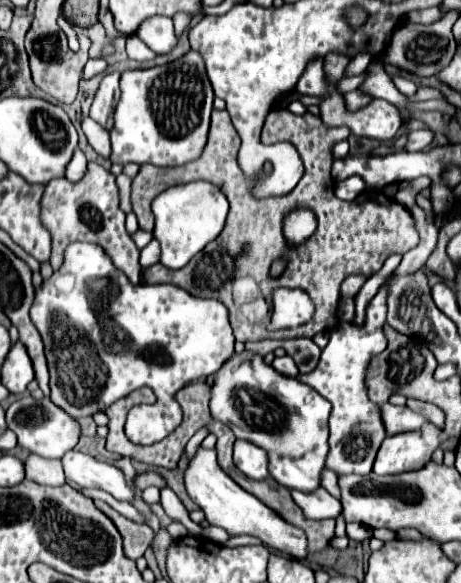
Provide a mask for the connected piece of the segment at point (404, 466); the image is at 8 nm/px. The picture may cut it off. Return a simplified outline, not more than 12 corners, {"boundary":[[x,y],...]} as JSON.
{"boundary":[[441,430],[387,436],[373,472],[419,470],[439,446]]}

